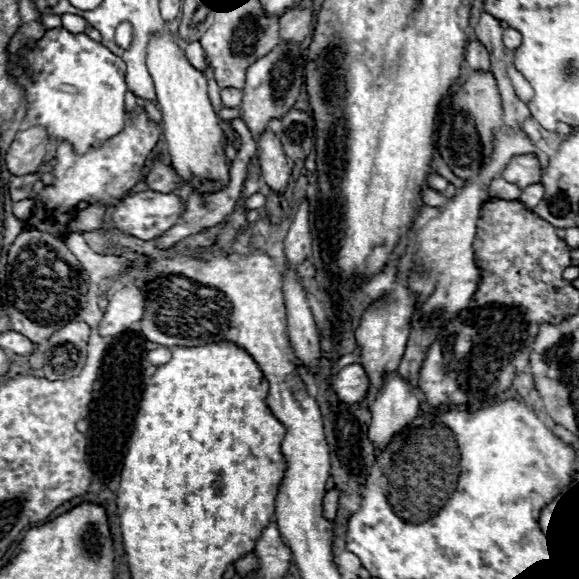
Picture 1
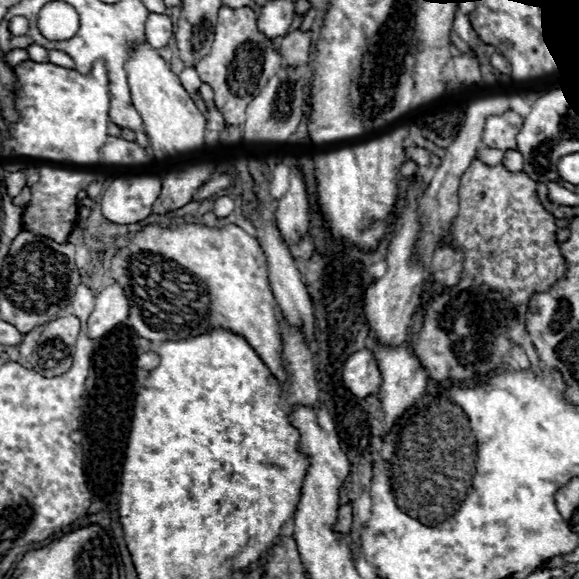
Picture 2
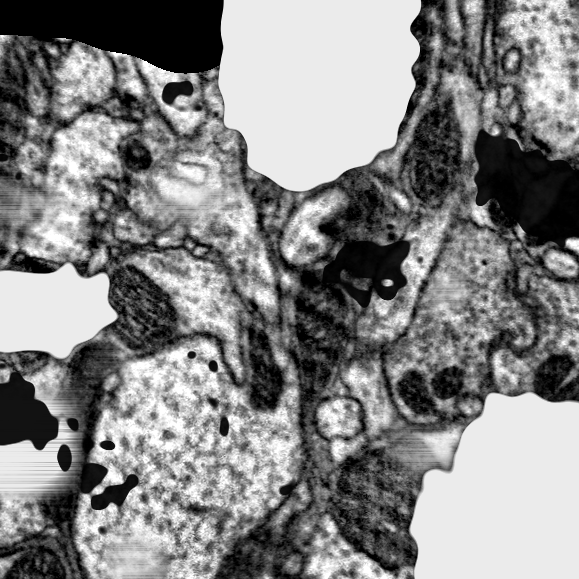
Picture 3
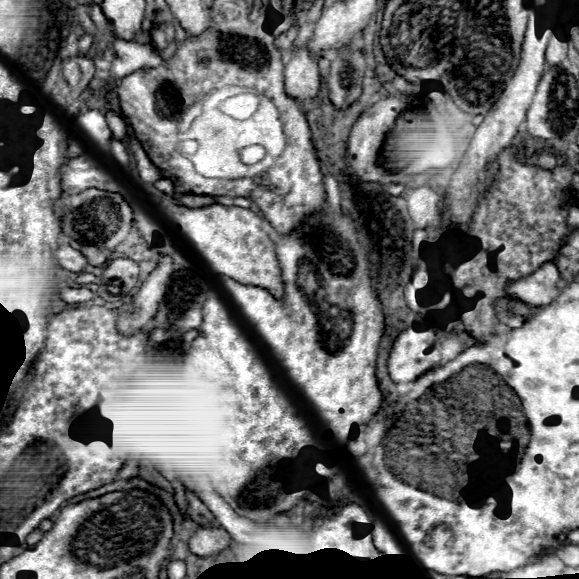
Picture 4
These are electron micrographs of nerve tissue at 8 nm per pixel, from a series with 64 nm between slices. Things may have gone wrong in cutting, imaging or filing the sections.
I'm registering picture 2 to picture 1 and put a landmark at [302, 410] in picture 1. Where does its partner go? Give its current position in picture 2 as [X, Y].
[311, 409]

